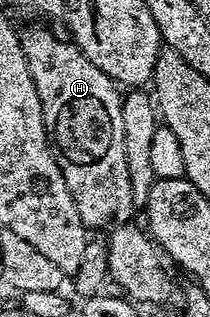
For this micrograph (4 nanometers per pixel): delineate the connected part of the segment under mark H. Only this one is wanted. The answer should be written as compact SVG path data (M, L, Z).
M34 22L38 24L30 24L26 29L21 29L20 39L22 41L22 49L24 50L24 58L28 62L28 70L32 74L32 82L36 82L36 94L40 98L40 106L42 107L42 117L44 118L44 126L46 127L47 137L55 151L54 157L60 166L60 170L64 174L64 182L68 186L68 190L72 194L72 198L76 202L76 210L80 210L80 218L86 224L87 229L102 228L109 220L114 220L117 216L122 216L130 208L130 200L132 201L132 189L130 187L130 171L128 170L128 158L126 157L126 147L124 146L124 114L122 113L122 96L114 81L108 78L108 74L104 74L104 70L100 70L96 66L92 66L92 62L88 62L88 58L78 49L78 45L69 39L61 40L56 33L50 28L45 28L45 23Z

